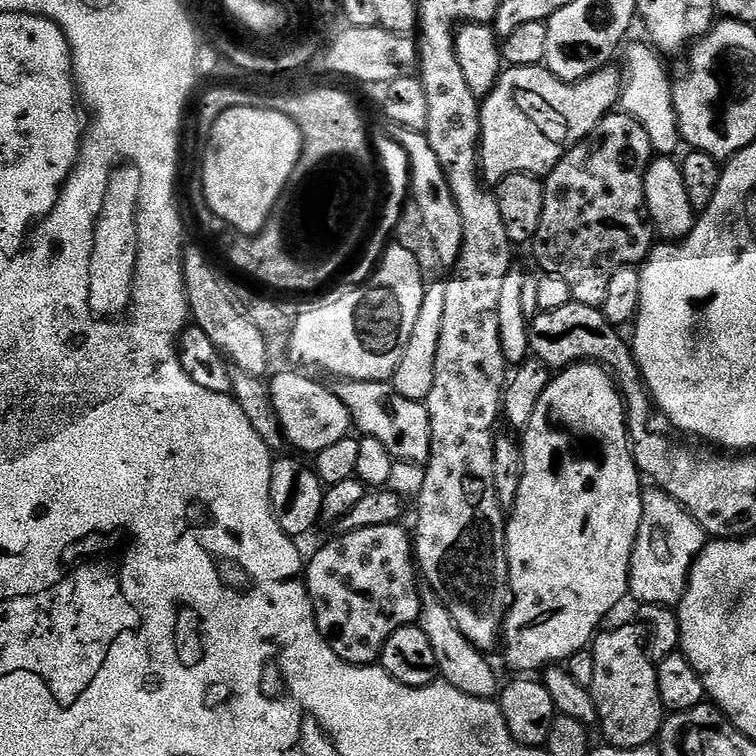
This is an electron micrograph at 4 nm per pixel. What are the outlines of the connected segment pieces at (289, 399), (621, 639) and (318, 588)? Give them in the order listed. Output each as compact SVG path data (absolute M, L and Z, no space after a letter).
M280 372L274 376L270 380L274 410L278 410L280 425L291 447L293 444L300 452L315 454L326 450L326 446L334 446L334 442L342 442L353 431L352 418L331 387L323 388L300 372Z
M639 623L601 631L593 639L594 682L590 689L596 707L598 728L614 748L646 748L659 737L666 709L658 694L656 664L648 656L646 632Z
M403 523L387 524L386 526L370 526L366 530L354 530L353 532L337 535L337 540L332 540L329 544L322 545L321 548L313 554L312 560L310 556L310 559L307 561L306 583L308 593L312 599L312 609L316 615L316 625L322 634L322 638L330 646L330 650L334 650L334 654L338 654L338 658L342 658L346 662L365 666L375 665L380 659L380 651L386 646L390 634L394 634L394 630L398 630L402 626L417 623L420 619L422 584L418 579L418 565L414 559L414 540L410 535L409 529L407 532L404 527L405 525Z

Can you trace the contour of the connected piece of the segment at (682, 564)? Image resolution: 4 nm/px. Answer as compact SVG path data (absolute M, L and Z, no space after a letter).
M652 486L649 489L644 492L642 522L638 526L638 538L632 551L628 590L631 599L640 600L641 605L676 606L688 589L692 563L704 548L706 533L675 498L667 496L661 488Z

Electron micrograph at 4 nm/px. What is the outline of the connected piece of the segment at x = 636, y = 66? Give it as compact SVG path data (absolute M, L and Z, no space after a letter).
M630 44L622 52L624 89L620 92L619 111L634 118L634 122L638 122L642 130L646 130L652 143L652 151L657 157L671 157L672 151L678 146L681 147L682 144L672 97L673 77L671 75L668 77L668 72L664 69L664 64L654 49L647 48L644 44Z

